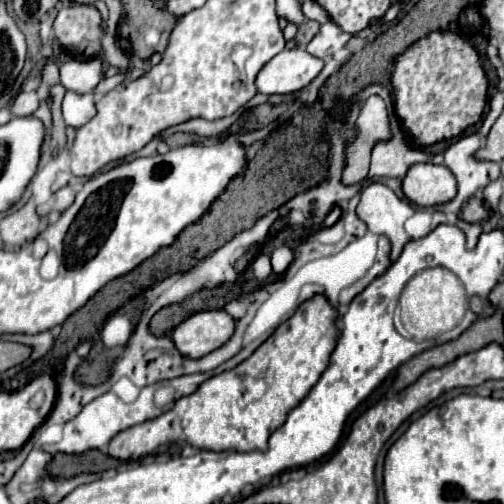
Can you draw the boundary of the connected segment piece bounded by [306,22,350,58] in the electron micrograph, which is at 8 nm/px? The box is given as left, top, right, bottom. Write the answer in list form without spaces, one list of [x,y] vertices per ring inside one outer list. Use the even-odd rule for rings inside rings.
[[[326,22],[322,30],[312,38],[306,50],[316,58],[326,58],[326,56],[332,56],[336,50],[340,50],[342,46],[346,46],[348,40],[350,40],[350,34],[342,32],[334,22]]]

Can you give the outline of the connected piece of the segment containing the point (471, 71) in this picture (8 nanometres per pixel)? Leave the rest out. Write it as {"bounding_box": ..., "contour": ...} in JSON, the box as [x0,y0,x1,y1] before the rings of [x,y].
{"bounding_box":[392,30,488,146],"contour":[[[438,30],[414,42],[396,58],[392,72],[396,114],[402,120],[410,138],[420,146],[430,146],[440,140],[460,136],[468,126],[474,126],[486,106],[488,78],[480,66],[476,50],[457,33]]]}

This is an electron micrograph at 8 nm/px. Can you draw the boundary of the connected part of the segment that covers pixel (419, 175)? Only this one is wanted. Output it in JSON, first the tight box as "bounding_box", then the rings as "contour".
{"bounding_box":[404,164,456,206],"contour":[[[414,164],[404,178],[404,196],[418,206],[446,204],[456,196],[456,178],[446,166]]]}

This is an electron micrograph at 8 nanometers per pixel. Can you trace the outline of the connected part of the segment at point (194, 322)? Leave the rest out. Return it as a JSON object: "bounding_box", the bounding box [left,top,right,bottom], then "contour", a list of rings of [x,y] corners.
{"bounding_box":[172,310,234,358],"contour":[[[224,310],[198,312],[172,330],[176,348],[188,358],[202,358],[224,346],[234,334],[234,318]]]}

